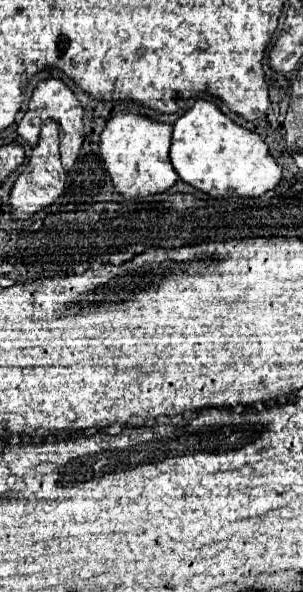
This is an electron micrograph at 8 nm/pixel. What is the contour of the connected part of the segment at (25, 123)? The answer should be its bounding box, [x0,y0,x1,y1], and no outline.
[17,78,83,172]

